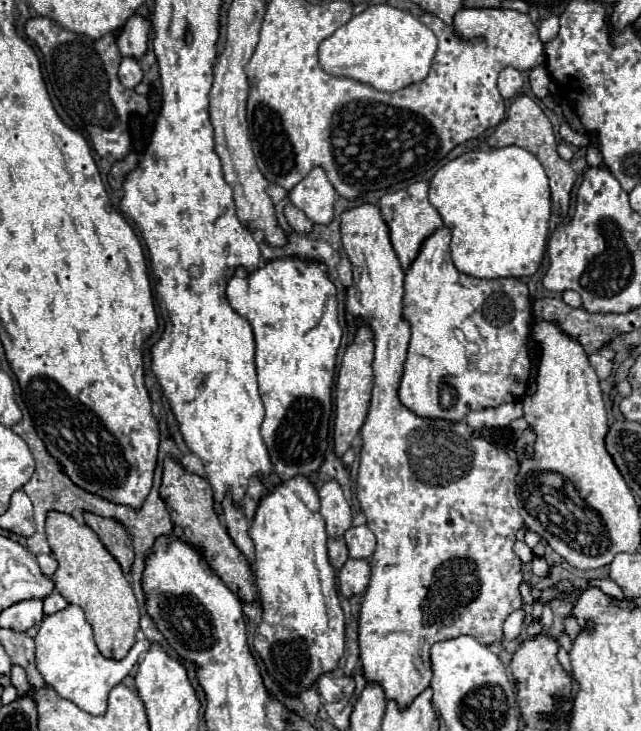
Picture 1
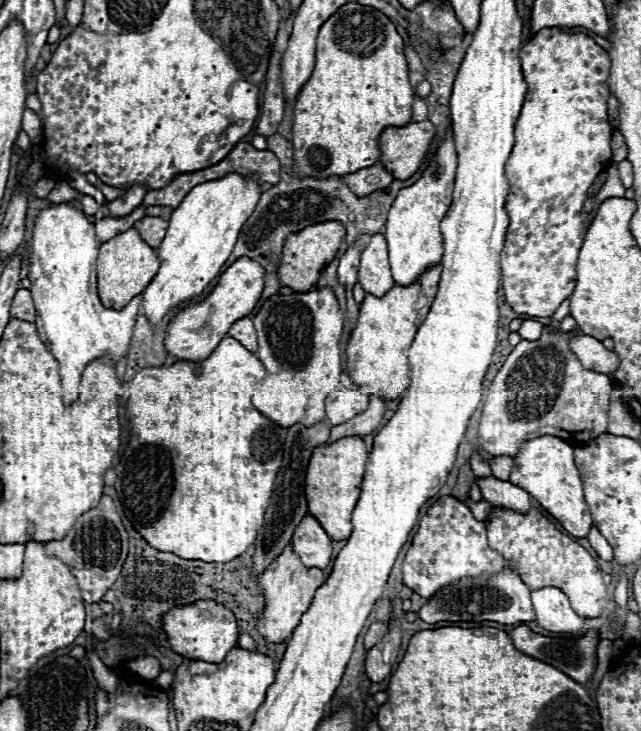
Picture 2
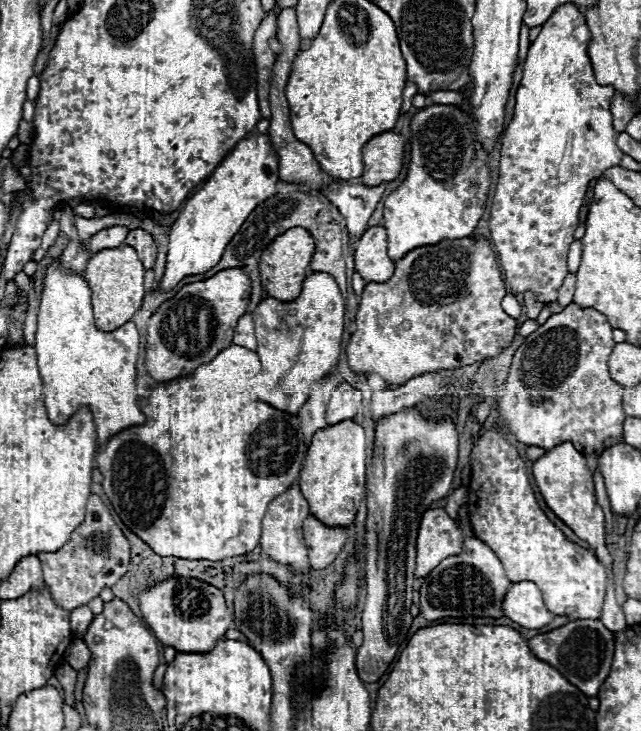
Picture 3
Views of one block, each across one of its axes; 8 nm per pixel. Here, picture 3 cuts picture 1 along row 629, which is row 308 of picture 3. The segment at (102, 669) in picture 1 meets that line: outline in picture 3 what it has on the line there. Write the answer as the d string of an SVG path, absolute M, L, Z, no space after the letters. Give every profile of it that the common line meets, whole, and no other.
M52 262L46 268L44 276L44 288L40 296L40 308L38 308L38 330L36 330L36 352L38 352L38 368L42 378L42 392L46 410L50 416L50 422L54 426L64 426L76 414L78 408L90 408L96 424L98 434L98 448L102 448L114 434L130 428L140 426L146 422L146 416L138 408L136 398L136 358L140 352L140 338L138 330L132 322L126 322L114 332L100 332L94 326L92 318L92 304L90 304L90 288L82 274L62 272L60 262Z

